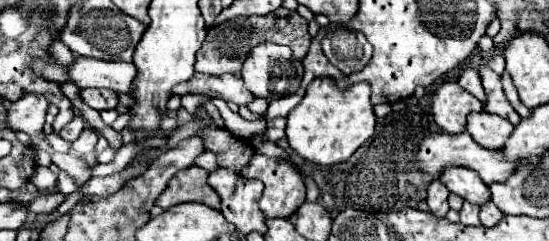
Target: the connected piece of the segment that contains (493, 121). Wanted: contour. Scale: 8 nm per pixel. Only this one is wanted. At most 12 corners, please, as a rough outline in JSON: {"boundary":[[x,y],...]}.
{"boundary":[[470,114],[466,130],[480,146],[502,148],[514,126],[496,114]]}

